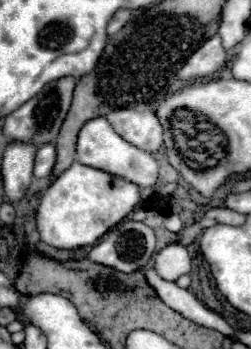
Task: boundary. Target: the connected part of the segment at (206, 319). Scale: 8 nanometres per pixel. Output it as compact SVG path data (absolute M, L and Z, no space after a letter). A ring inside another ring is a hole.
M144 268L144 276L150 282L150 286L158 292L158 296L162 298L164 304L168 304L172 310L180 312L184 318L206 326L206 328L214 328L220 330L220 316L212 310L208 310L190 290L186 288L178 288L174 282L166 282L162 280L154 268Z

